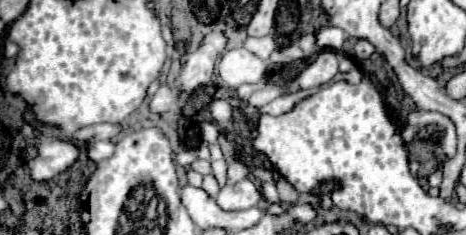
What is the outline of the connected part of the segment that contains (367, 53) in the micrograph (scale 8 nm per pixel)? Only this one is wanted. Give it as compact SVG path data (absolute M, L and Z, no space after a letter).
M358 40L358 42L356 42L356 46L354 46L354 58L356 58L358 62L368 60L372 54L374 54L374 46L372 46L370 42L366 42L366 40Z

